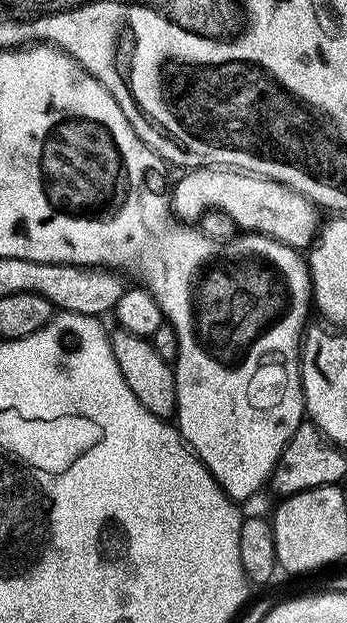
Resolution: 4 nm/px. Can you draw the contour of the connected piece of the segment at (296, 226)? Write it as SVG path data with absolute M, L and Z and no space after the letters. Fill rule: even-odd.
M202 167L188 170L181 176L170 192L170 210L178 220L191 223L205 211L219 209L244 232L267 234L298 251L310 248L316 238L319 229L316 206L282 183L225 167Z

